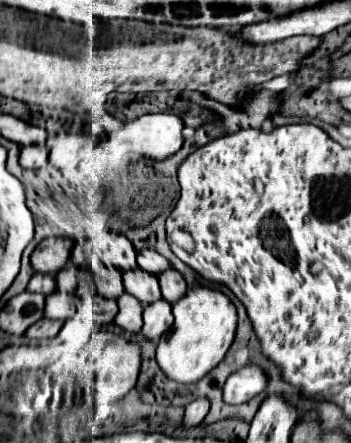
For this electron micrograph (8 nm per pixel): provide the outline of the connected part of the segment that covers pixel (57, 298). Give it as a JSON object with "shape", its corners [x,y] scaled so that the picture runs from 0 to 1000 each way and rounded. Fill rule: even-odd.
{"shape":[[[154,657],[148,666],[131,670],[131,698],[125,698],[125,716],[142,720],[194,720],[211,711],[217,702],[217,670],[211,666],[182,666]]]}

